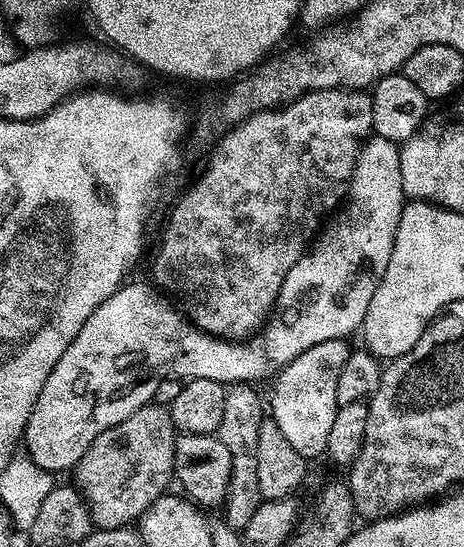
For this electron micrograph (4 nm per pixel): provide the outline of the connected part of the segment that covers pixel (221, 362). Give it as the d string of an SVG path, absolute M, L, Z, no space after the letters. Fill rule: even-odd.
M372 135L363 143L345 204L322 226L303 257L289 267L289 275L285 275L285 283L281 283L281 291L261 332L250 339L224 339L202 333L158 288L150 284L120 285L116 293L109 295L109 299L85 319L85 327L77 331L77 339L69 343L65 355L57 359L57 367L49 371L49 379L45 379L45 387L41 387L41 395L37 395L37 403L33 403L29 423L23 432L26 456L52 475L60 475L66 469L67 472L74 470L81 455L89 451L89 443L93 443L101 431L117 427L117 423L129 419L133 411L148 404L163 381L186 383L193 379L213 379L228 387L256 383L266 377L274 378L284 365L309 351L309 347L317 347L317 343L350 338L350 333L362 326L369 311L368 304L373 303L373 291L377 291L385 267L389 267L389 255L393 255L397 223L401 223L405 204L399 151L396 142L384 137Z

